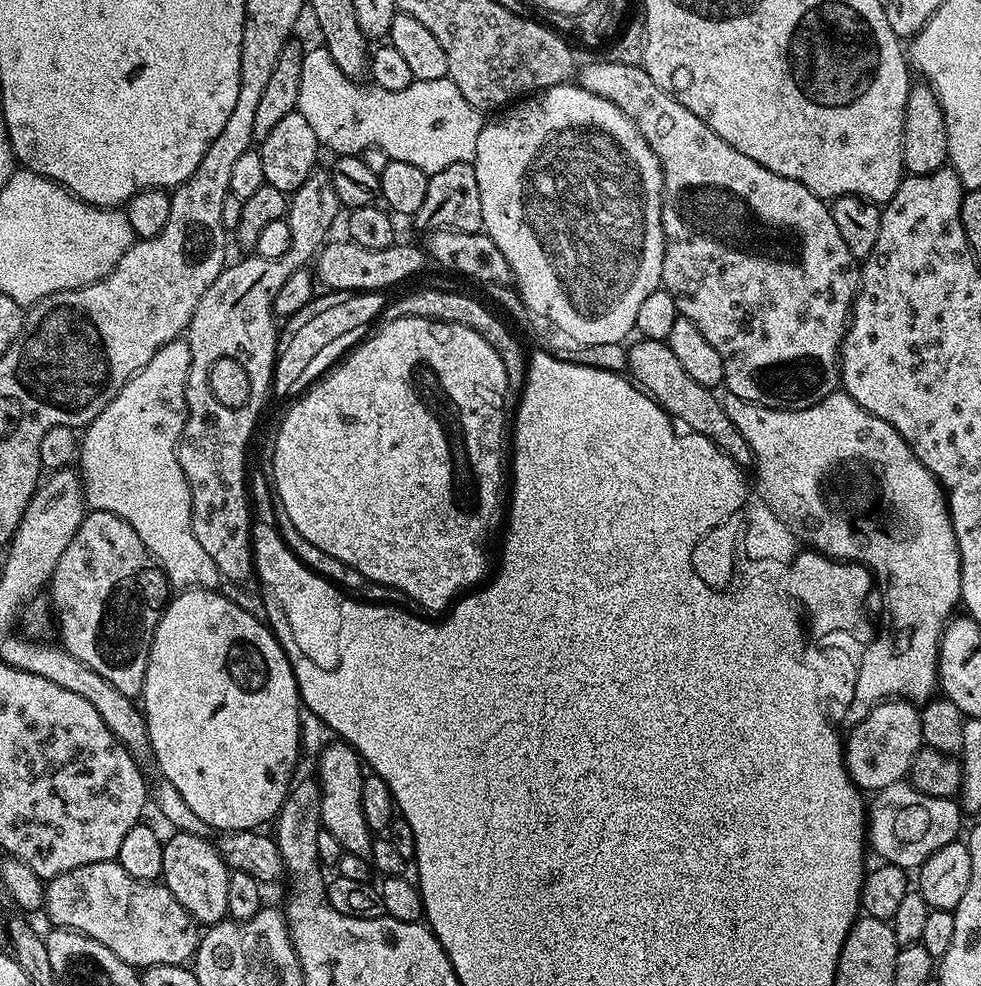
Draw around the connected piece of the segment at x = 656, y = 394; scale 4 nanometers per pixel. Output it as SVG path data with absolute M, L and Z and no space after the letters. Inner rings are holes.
M643 338L637 341L633 348L627 349L626 372L631 383L635 384L640 391L647 392L673 421L681 420L688 427L685 429L691 430L695 435L705 436L707 440L714 442L735 464L751 465L754 457L750 446L746 438L738 434L738 426L734 426L734 422L726 418L724 407L720 405L717 393L706 386L698 386L698 382L694 382L694 378L690 378L686 370L682 370L678 357L674 355L674 350L670 350L667 342Z

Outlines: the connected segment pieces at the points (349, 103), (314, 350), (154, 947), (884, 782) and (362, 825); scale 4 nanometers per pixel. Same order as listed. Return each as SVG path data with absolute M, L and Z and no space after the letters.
M322 46L308 48L302 62L302 82L298 82L296 111L310 122L318 142L336 156L360 156L365 148L386 150L389 160L410 162L418 170L429 174L446 170L446 166L475 161L478 134L484 129L482 116L468 116L460 106L466 106L466 98L448 94L448 78L442 80L413 80L406 90L382 90L369 86L359 79L347 76L338 68L334 58Z
M377 290L374 292L357 292L340 298L337 304L324 308L321 312L313 314L309 320L304 320L292 332L288 341L283 341L279 349L276 366L272 374L271 391L280 396L292 396L303 393L305 389L316 383L329 371L328 351L335 340L364 328L376 315L383 313L386 308L385 293Z
M116 860L90 862L90 866L58 874L47 881L44 899L46 913L55 927L81 932L94 938L94 942L102 942L106 950L114 950L122 962L137 970L155 964L187 965L200 945L201 929L168 887L126 874Z
M903 698L885 699L883 704L869 708L868 713L851 726L852 733L846 736L842 747L848 776L857 788L875 794L886 786L901 783L909 775L914 758L924 744L920 708L913 701Z
M335 743L321 750L320 761L316 764L315 775L320 785L320 823L323 831L338 838L345 852L367 857L372 851L374 834L366 826L366 814L362 814L362 782L366 772L360 756L349 744Z

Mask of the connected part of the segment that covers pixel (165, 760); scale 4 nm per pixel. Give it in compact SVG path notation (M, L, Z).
M190 588L169 599L152 639L142 693L142 711L148 724L154 764L155 767L160 767L159 775L173 784L174 789L182 794L186 806L190 806L190 810L194 810L194 814L198 814L198 818L202 818L202 822L209 829L216 828L215 830L220 832L246 832L259 829L267 820L268 823L275 821L280 807L287 801L288 789L294 783L292 771L295 770L296 759L300 756L302 701L296 685L296 676L292 672L292 664L271 628L259 615L251 616L242 605L235 604L218 593L219 591L206 588Z

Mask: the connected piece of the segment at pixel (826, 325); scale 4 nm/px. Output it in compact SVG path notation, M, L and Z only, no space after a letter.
M600 58L597 64L588 64L579 69L578 83L581 88L590 90L618 106L634 126L646 138L650 150L658 158L658 162L664 171L664 201L662 202L662 230L664 231L664 257L662 258L661 285L674 298L681 316L690 318L698 330L718 350L722 357L724 367L724 384L727 391L734 393L738 398L746 402L761 404L767 408L808 408L817 404L822 398L837 391L841 387L840 382L840 343L844 340L844 331L848 329L852 302L856 298L857 291L862 283L862 272L858 267L855 256L850 254L850 246L842 242L842 234L838 234L838 226L834 226L832 209L819 196L815 196L802 182L794 182L790 178L782 178L782 174L774 174L774 170L766 170L766 166L758 166L754 158L746 158L730 146L698 114L690 114L682 102L678 102L662 86L650 78L650 74L641 65L621 66L619 62L610 62L606 58Z

